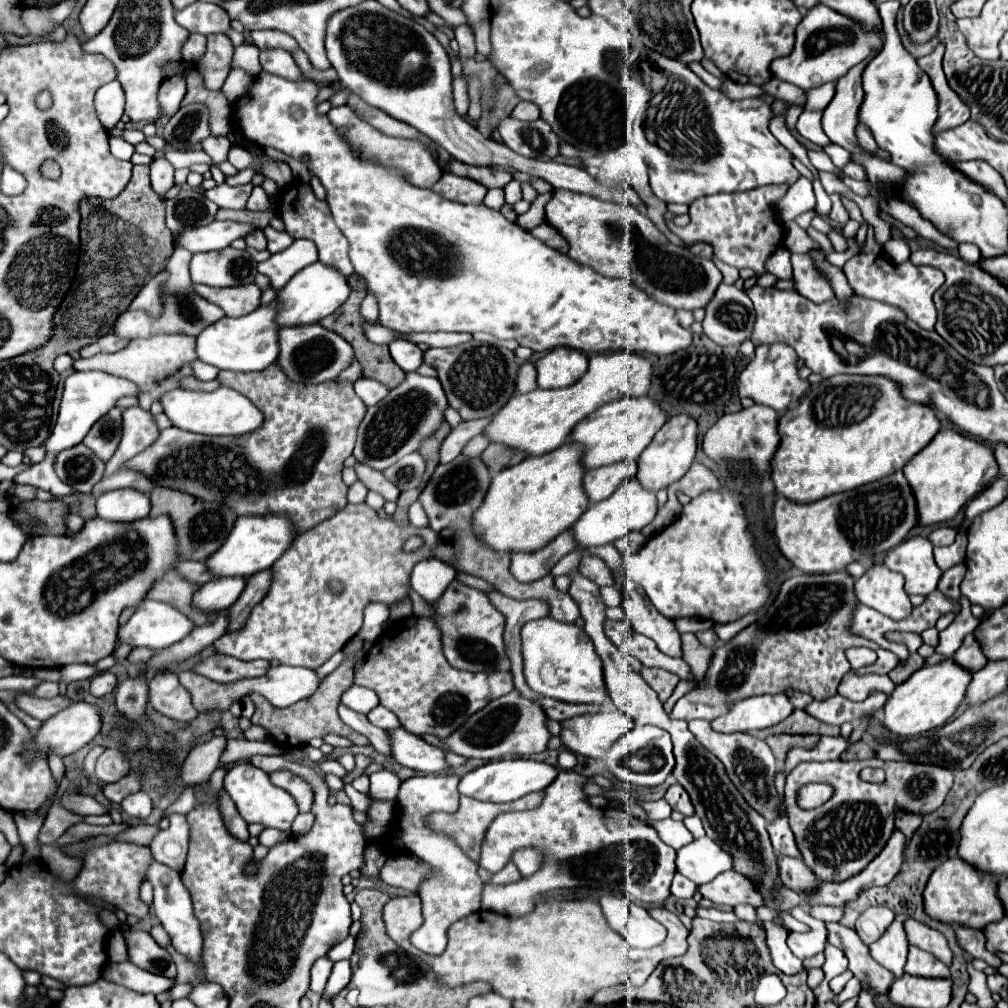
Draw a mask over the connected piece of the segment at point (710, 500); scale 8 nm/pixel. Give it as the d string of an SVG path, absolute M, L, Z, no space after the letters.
M737 476L725 480L725 484L727 488L721 488L719 492L705 492L691 500L673 524L653 536L655 540L661 540L661 546L646 546L645 542L639 552L625 558L627 578L641 586L653 606L667 618L679 618L681 614L687 614L713 622L731 622L745 616L747 612L761 608L769 596L769 568L759 560L757 550L753 548L753 536L747 528L747 520L741 508L743 498L739 490L743 488L745 480Z

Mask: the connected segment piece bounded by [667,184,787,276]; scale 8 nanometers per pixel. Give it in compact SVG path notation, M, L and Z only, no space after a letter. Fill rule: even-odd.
M775 184L765 186L749 192L737 192L737 194L715 194L697 198L689 206L689 218L691 222L685 228L675 226L671 220L667 220L667 226L685 242L693 244L695 240L705 240L715 248L715 258L735 266L735 268L751 268L759 276L765 274L765 264L769 256L785 246L783 240L787 236L785 226L777 214L777 202L785 196L787 184Z

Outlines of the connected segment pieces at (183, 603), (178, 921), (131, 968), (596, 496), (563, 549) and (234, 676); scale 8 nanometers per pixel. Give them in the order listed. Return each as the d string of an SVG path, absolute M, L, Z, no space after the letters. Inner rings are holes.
M169 570L165 576L161 576L161 580L155 580L153 588L147 592L147 598L173 604L183 614L187 614L191 620L207 620L213 612L203 614L203 612L191 608L191 596L197 588L199 588L197 584L191 584L191 582L183 580L175 570Z
M153 860L151 866L149 866L149 870L145 872L143 880L153 884L153 892L155 892L155 916L163 924L165 932L171 936L173 948L181 956L185 956L191 964L201 964L201 960L203 960L203 952L201 952L203 950L201 928L199 928L199 920L193 914L191 896L189 896L189 890L185 888L185 884L181 882L181 876L177 872L173 872L171 868L165 868L165 864L157 864L157 860Z
M129 960L119 964L109 962L103 970L103 978L139 994L161 994L173 986L173 980L159 974L145 972L143 968L131 964Z
M623 460L617 464L609 464L585 472L583 488L585 494L589 496L589 502L601 502L609 498L617 490L617 486L627 478L635 476L635 472L637 472L635 460Z
M569 530L551 540L543 550L529 554L513 554L511 556L511 574L519 582L535 582L551 572L551 568L571 550L575 548L573 536Z
M213 654L211 658L199 662L193 668L197 674L203 674L215 682L237 682L243 678L259 678L269 670L269 662L267 660L251 660L251 662L243 662L243 660L235 660L231 656L219 656Z

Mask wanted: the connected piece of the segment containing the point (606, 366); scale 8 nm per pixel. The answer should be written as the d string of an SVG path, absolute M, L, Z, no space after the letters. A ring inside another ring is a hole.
M629 350L609 352L609 354L593 354L589 358L589 370L585 376L569 388L559 390L533 390L521 396L513 396L501 412L497 412L483 434L489 442L497 442L509 448L521 450L527 458L543 456L547 452L557 450L565 444L571 428L601 408L601 404L609 404L609 400L619 400L621 396L643 396L649 388L651 378L651 362L643 354L635 354Z

